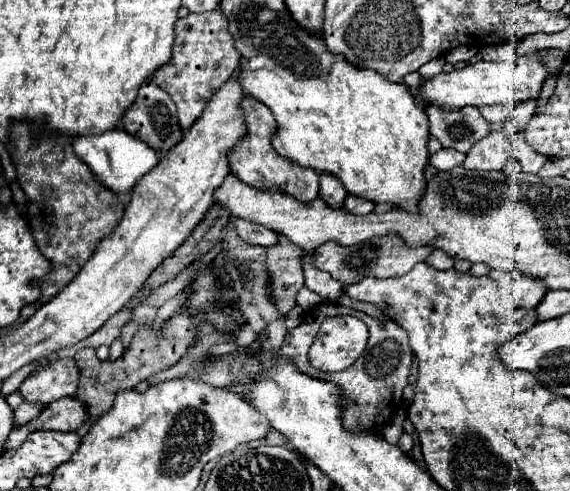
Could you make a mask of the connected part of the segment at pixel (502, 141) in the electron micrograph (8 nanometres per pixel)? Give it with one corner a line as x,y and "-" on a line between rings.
492,131
488,137
480,139
466,155
464,169
472,171
502,171
504,163
508,161
506,155
508,137
504,131

